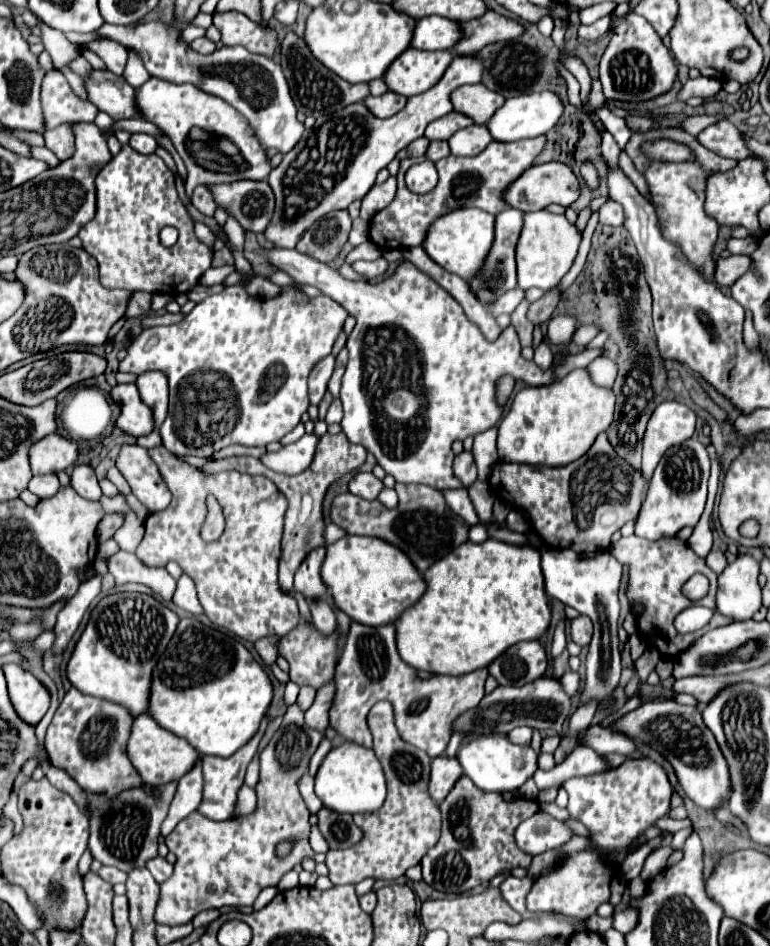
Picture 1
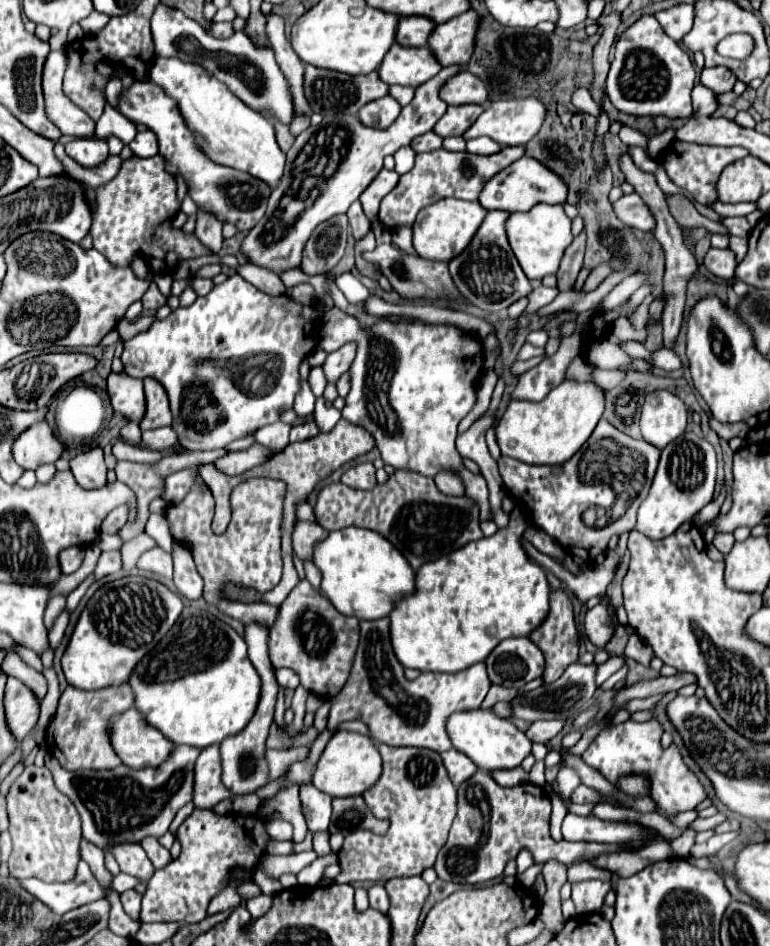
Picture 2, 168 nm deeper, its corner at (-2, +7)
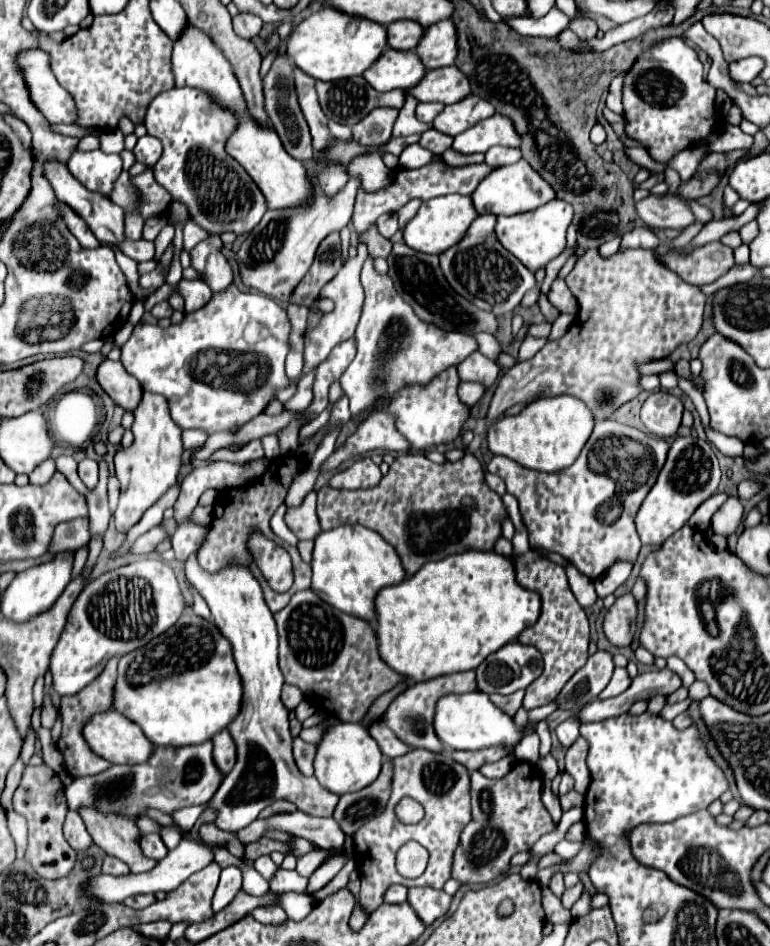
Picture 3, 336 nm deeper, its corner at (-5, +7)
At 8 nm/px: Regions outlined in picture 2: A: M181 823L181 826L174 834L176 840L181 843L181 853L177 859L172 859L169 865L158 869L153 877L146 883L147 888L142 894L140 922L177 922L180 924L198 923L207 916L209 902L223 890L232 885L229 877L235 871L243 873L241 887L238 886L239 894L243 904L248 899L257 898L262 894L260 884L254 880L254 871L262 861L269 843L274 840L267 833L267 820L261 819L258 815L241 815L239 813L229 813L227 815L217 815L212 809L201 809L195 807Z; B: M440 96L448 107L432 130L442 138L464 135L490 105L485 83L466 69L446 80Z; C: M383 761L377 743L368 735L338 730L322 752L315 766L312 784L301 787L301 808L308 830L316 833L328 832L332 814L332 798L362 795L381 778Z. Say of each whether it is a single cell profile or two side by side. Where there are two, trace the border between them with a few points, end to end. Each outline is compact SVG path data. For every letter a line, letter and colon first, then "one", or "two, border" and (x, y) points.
A: one
B: two, border (448, 106), (465, 103), (485, 106)
C: two, border (311, 784), (321, 790), (331, 798)

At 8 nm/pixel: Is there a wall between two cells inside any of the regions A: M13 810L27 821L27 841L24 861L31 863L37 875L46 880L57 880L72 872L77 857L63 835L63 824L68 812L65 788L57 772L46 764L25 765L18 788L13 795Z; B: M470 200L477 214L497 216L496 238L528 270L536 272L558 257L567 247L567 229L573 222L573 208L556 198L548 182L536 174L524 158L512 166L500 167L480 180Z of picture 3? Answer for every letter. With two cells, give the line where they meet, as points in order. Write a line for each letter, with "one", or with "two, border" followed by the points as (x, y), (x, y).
A: one
B: two, border (555, 198), (531, 210), (497, 216)

